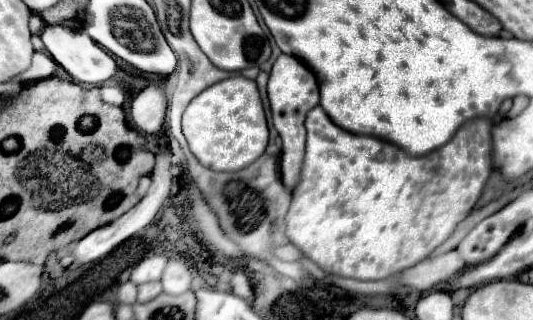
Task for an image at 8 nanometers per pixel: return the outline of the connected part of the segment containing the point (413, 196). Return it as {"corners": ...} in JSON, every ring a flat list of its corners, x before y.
{"corners":[[318,105,306,115,306,157,300,185,292,193,292,205,286,215,288,239,322,271,352,279,384,279,392,273,420,263,432,253,454,227,468,217,478,201,490,173,490,137,492,121,468,121,460,133,442,145,436,153,424,157,408,157,396,145,376,137,352,135,332,125,324,109]]}

